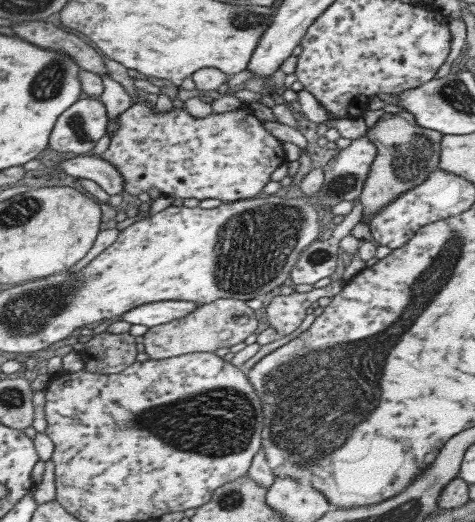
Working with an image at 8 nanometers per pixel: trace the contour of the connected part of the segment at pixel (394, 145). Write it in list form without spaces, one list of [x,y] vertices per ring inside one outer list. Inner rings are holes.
[[[397,114],[381,118],[372,126],[370,134],[375,141],[376,154],[370,165],[359,198],[362,212],[359,222],[368,224],[369,218],[382,206],[392,202],[403,192],[422,183],[439,163],[441,134],[438,131],[416,128]]]

